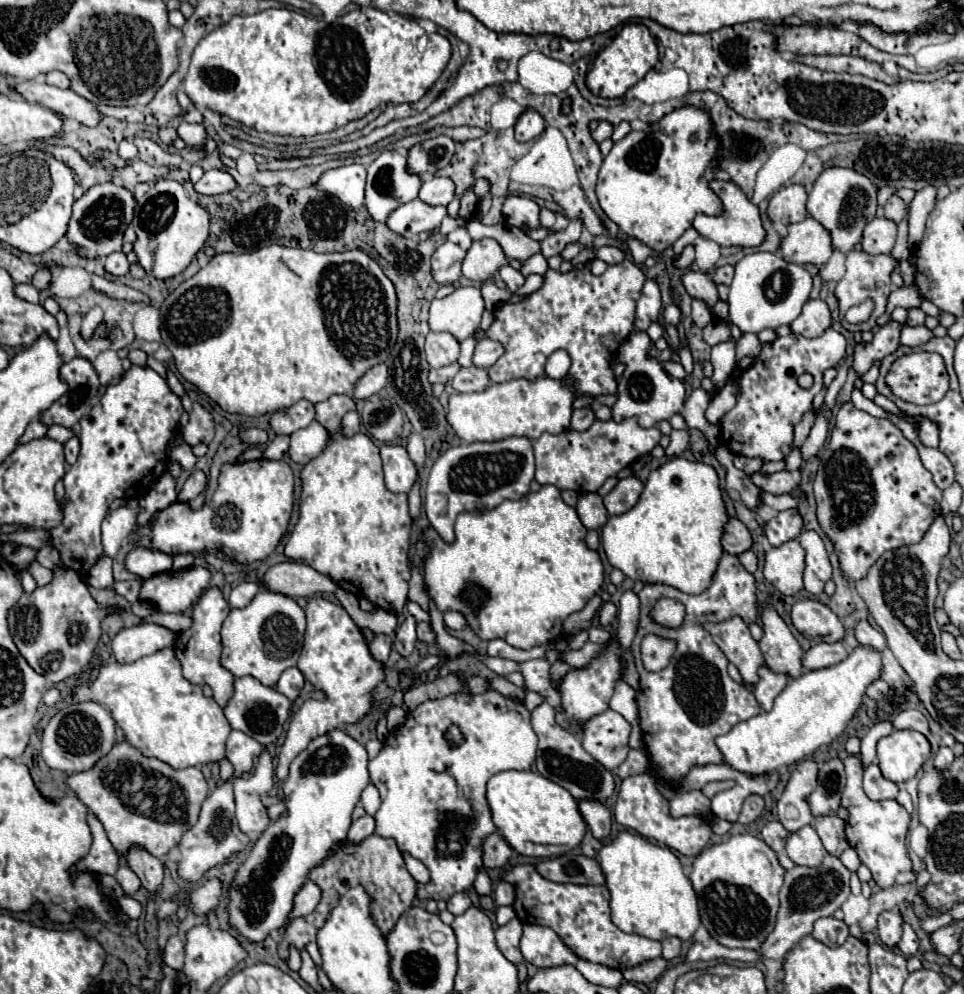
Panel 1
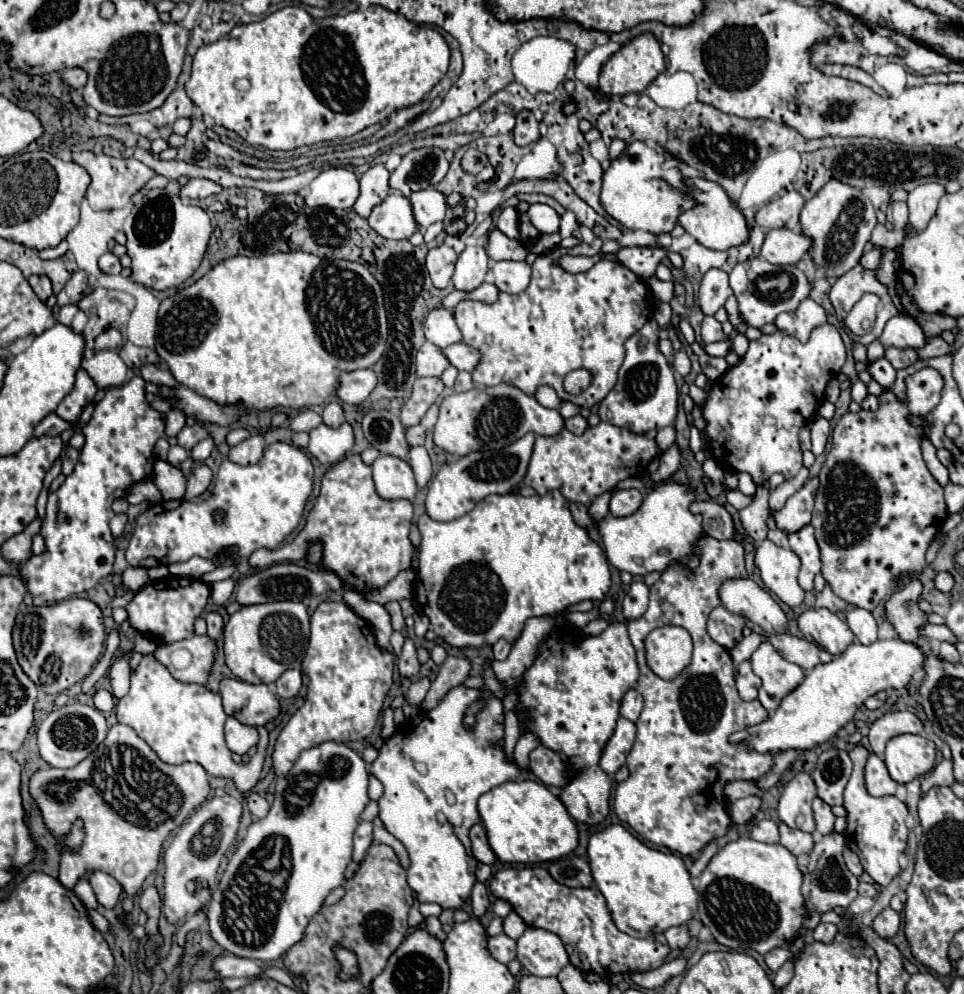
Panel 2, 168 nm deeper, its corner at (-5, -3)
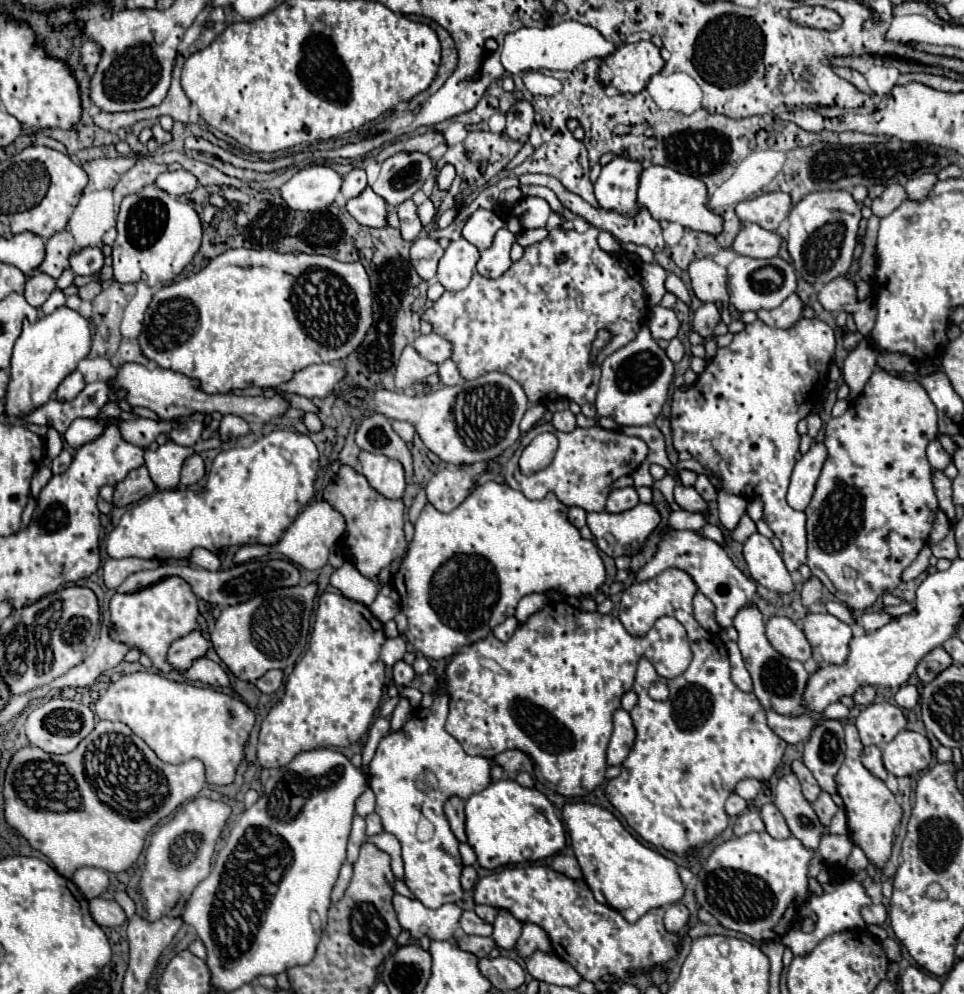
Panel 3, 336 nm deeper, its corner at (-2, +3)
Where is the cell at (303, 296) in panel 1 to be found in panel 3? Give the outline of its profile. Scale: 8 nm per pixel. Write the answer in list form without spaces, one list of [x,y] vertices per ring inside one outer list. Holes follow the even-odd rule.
[[[236,248],[236,250],[226,250],[224,254],[212,258],[204,270],[198,274],[184,278],[180,282],[172,282],[168,286],[162,286],[144,318],[144,330],[140,334],[140,346],[146,358],[158,362],[162,368],[180,372],[190,378],[198,378],[202,384],[202,390],[206,394],[224,394],[232,390],[242,390],[248,386],[262,386],[262,388],[274,388],[280,386],[282,382],[290,382],[298,370],[304,370],[310,364],[324,364],[324,362],[336,362],[348,358],[366,338],[366,332],[372,328],[374,316],[372,316],[372,288],[368,274],[360,262],[338,262],[330,256],[318,256],[318,254],[282,254],[274,250],[248,250],[248,248]]]

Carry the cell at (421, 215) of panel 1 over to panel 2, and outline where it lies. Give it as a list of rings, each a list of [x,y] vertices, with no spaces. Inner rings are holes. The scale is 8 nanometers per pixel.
[[[389,192],[389,196],[371,210],[367,222],[383,238],[393,240],[405,240],[417,230],[417,224],[413,224],[413,210],[409,208],[409,200],[399,192]]]

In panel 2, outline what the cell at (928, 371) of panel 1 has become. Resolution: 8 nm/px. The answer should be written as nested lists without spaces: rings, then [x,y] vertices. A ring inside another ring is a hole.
[[[923,368],[919,372],[915,372],[913,376],[909,376],[907,380],[907,400],[899,400],[891,390],[883,390],[877,400],[879,400],[879,408],[875,412],[871,410],[859,410],[857,414],[851,414],[847,412],[845,416],[839,418],[839,422],[835,424],[833,428],[833,444],[831,444],[831,450],[827,454],[827,460],[819,472],[819,490],[817,490],[817,498],[815,498],[815,510],[813,510],[813,528],[815,528],[815,540],[819,544],[819,550],[821,550],[821,574],[823,578],[827,580],[827,584],[831,586],[831,590],[845,602],[857,606],[857,608],[865,608],[865,610],[875,610],[875,606],[891,592],[895,592],[901,584],[903,578],[907,576],[913,576],[913,574],[919,574],[927,562],[925,562],[925,552],[929,548],[929,544],[933,542],[935,534],[939,532],[941,524],[945,522],[947,518],[947,508],[945,508],[945,500],[943,500],[943,488],[937,484],[937,480],[931,476],[931,472],[927,470],[925,462],[923,462],[923,456],[921,456],[921,438],[927,436],[929,432],[929,426],[915,426],[909,422],[911,416],[921,416],[921,418],[927,418],[927,414],[933,410],[933,406],[937,406],[937,400],[941,398],[941,376],[937,376],[937,372],[933,372],[933,368]]]

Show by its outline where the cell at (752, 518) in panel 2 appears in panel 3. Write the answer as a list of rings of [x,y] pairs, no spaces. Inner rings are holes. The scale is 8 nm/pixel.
[[[744,514],[742,520],[740,520],[740,524],[738,524],[738,528],[734,532],[730,532],[730,536],[734,540],[738,540],[738,542],[746,542],[746,538],[750,538],[750,534],[754,534],[754,532],[758,532],[754,520],[748,514]]]

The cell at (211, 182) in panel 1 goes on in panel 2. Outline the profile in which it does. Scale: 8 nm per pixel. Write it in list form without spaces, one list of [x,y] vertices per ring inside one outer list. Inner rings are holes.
[[[195,178],[195,180],[189,180],[185,186],[179,188],[179,196],[181,198],[191,198],[191,200],[199,200],[199,198],[207,198],[211,194],[217,194],[221,192],[223,188],[219,184],[213,184],[211,180],[205,180],[205,178]]]

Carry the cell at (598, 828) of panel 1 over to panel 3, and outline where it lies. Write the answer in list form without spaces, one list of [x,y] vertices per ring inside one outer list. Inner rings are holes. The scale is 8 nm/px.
[[[552,602],[548,604],[544,610],[540,610],[538,614],[530,616],[528,622],[520,624],[514,632],[514,636],[508,640],[508,642],[500,642],[496,640],[492,634],[482,640],[482,642],[474,642],[470,646],[466,646],[460,654],[454,656],[454,660],[448,664],[446,668],[446,692],[450,694],[450,714],[448,714],[448,722],[446,722],[446,730],[462,744],[462,748],[476,756],[476,754],[482,754],[486,758],[492,758],[508,748],[520,748],[524,752],[530,754],[530,758],[534,760],[534,774],[536,778],[546,784],[546,788],[566,796],[566,798],[584,798],[588,796],[592,790],[596,790],[602,782],[604,782],[604,772],[606,772],[606,748],[608,748],[608,740],[610,740],[610,734],[612,734],[612,714],[620,708],[620,696],[630,690],[632,682],[634,682],[634,674],[636,674],[636,662],[640,656],[646,656],[646,658],[652,658],[652,666],[656,668],[656,672],[660,672],[660,676],[664,678],[676,678],[680,676],[688,666],[690,666],[690,660],[692,660],[692,652],[690,652],[690,644],[688,644],[688,638],[686,638],[686,630],[684,626],[676,620],[676,618],[668,618],[668,616],[662,616],[658,618],[658,622],[652,626],[652,630],[644,636],[644,638],[634,638],[630,636],[622,622],[618,618],[614,618],[612,614],[598,614],[598,612],[582,612],[578,608],[572,608],[570,604],[566,602]]]

